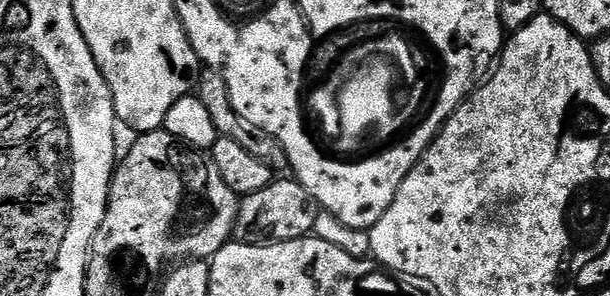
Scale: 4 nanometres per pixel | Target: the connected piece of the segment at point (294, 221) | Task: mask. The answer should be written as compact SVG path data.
M290 177L287 178L281 179L280 182L279 179L272 181L271 185L265 187L261 192L244 194L238 199L239 211L235 216L234 241L241 243L243 246L267 246L268 244L305 238L314 231L311 229L315 226L316 203L302 184Z

